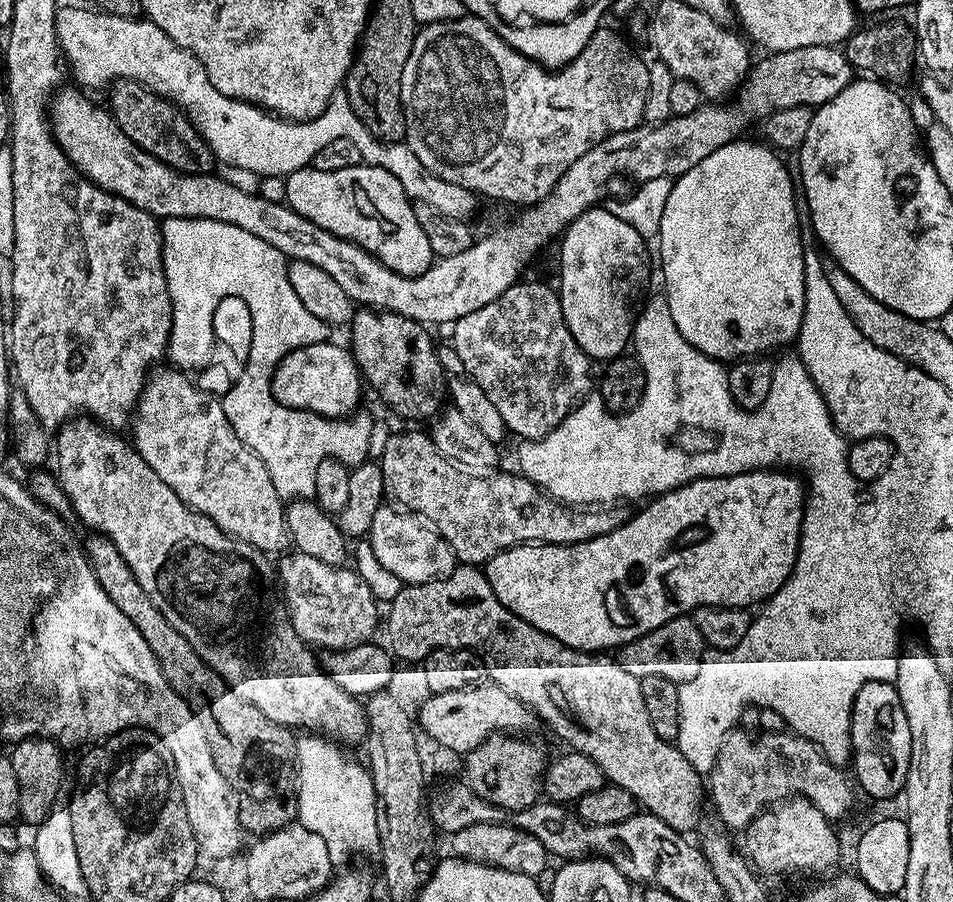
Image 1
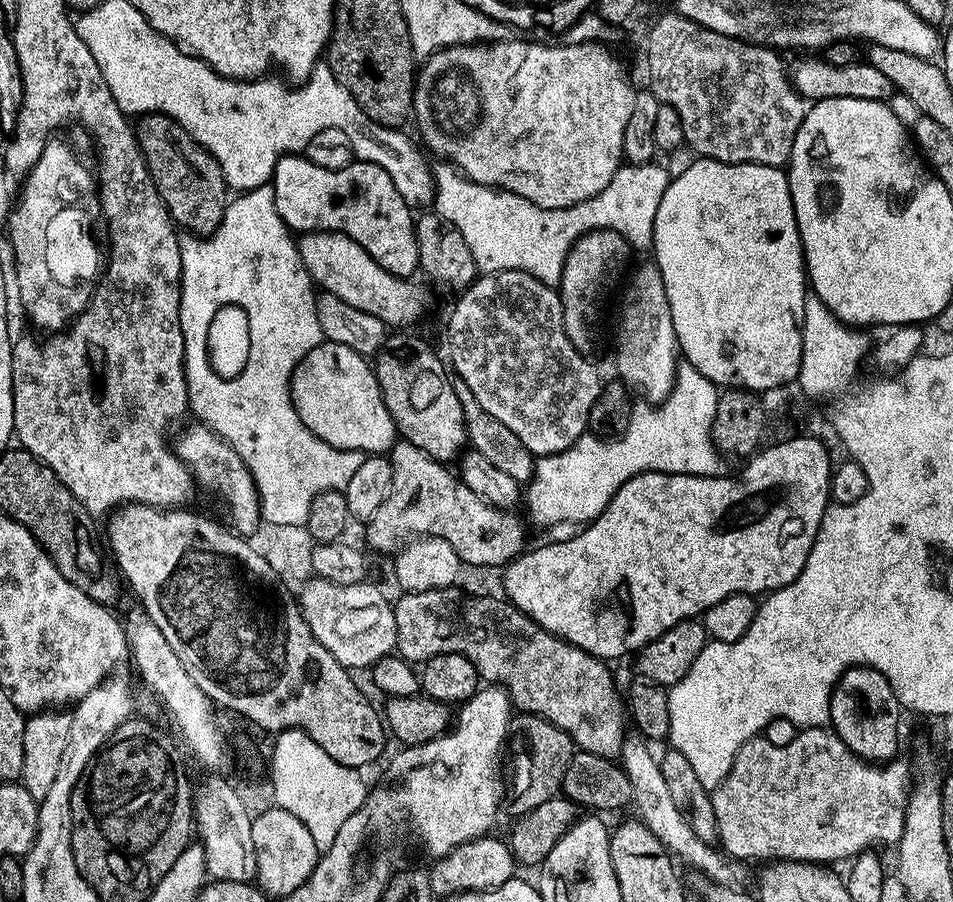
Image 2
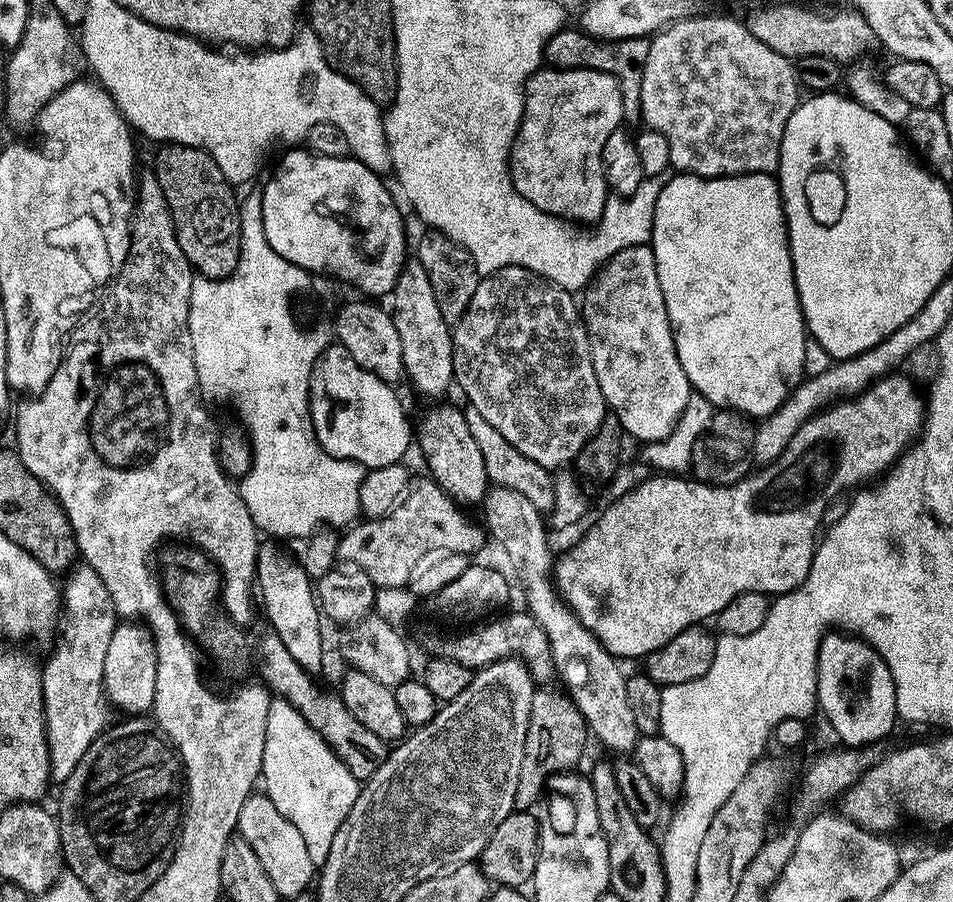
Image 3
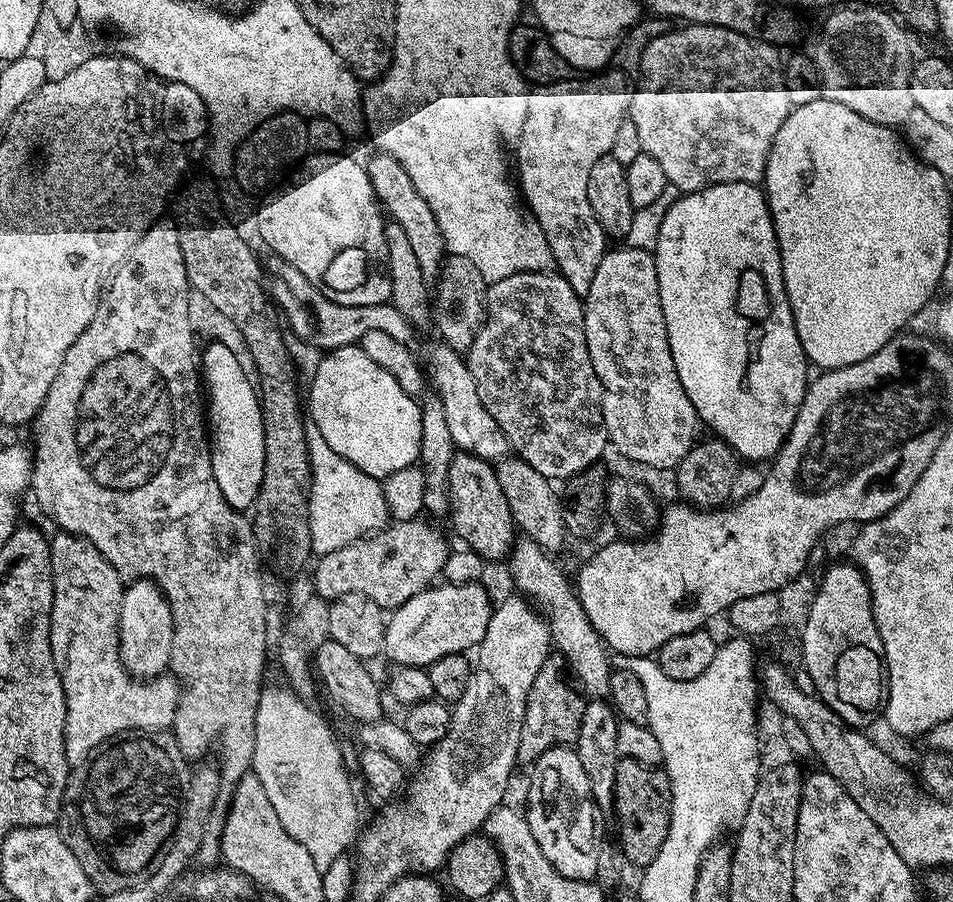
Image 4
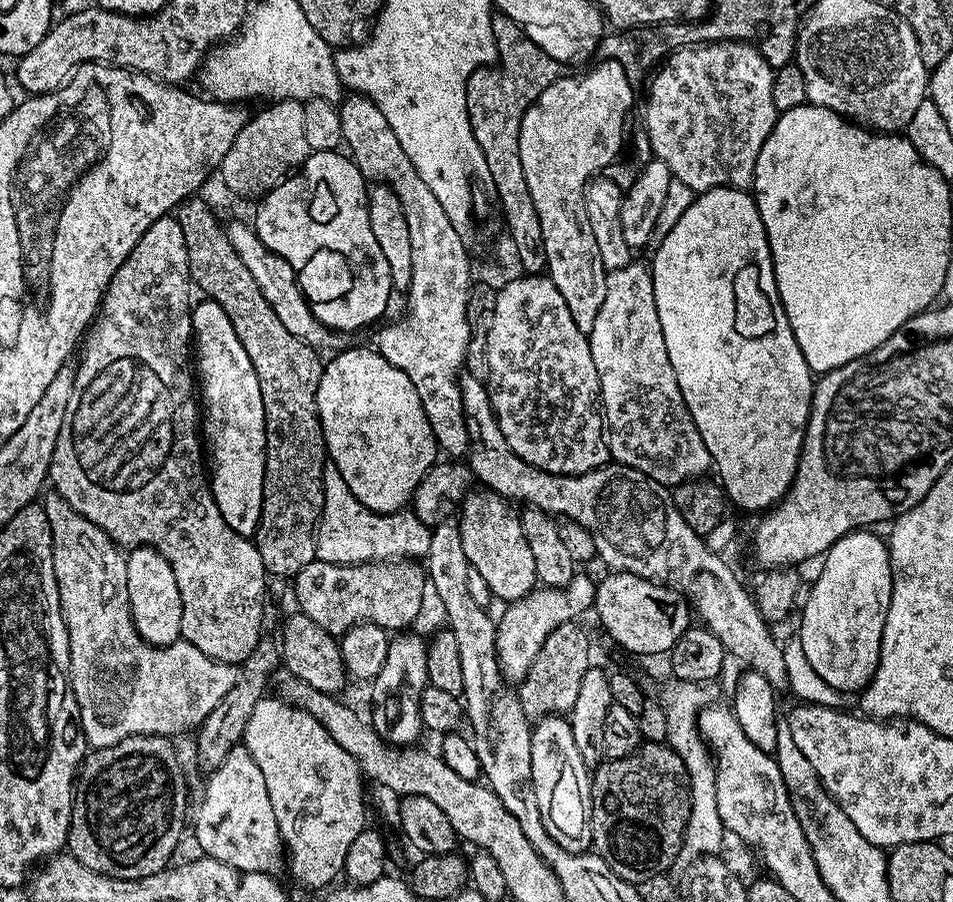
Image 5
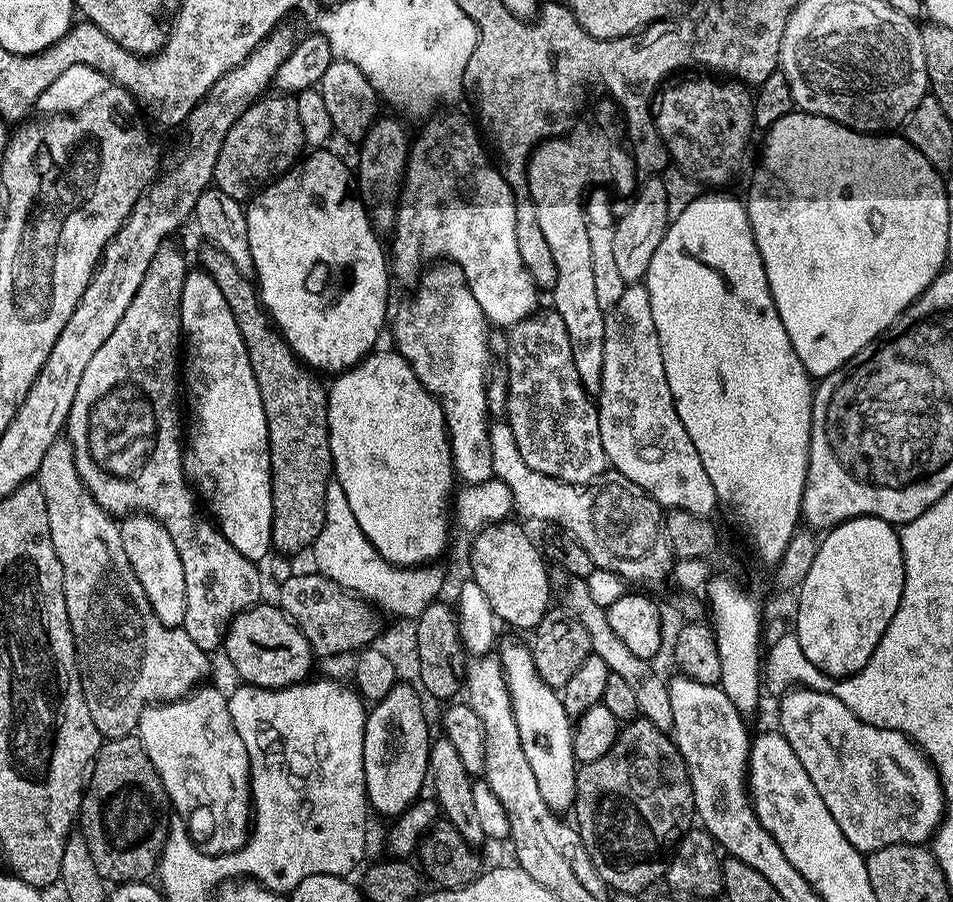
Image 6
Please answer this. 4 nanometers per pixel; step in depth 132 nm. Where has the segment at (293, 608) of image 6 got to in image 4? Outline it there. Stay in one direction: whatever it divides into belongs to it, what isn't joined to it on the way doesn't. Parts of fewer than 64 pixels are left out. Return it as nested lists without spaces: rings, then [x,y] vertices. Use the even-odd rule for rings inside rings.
[[[424,518],[397,520],[371,536],[350,542],[350,546],[342,546],[342,550],[319,557],[314,573],[316,595],[329,602],[342,596],[358,596],[378,602],[380,608],[393,610],[419,591],[432,587],[443,573],[450,545],[447,538],[427,522],[432,523]]]

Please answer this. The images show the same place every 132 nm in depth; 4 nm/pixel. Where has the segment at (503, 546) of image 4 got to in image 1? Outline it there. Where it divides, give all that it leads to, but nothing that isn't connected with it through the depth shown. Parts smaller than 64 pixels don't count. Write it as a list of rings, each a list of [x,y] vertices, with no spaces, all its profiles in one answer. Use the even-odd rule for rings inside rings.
[[[361,307],[353,311],[352,323],[352,344],[350,351],[360,367],[360,375],[374,391],[380,395],[380,400],[388,408],[393,408],[400,416],[408,420],[431,421],[441,411],[442,403],[436,397],[436,392],[443,393],[446,385],[444,382],[444,371],[440,365],[437,345],[432,345],[432,336],[425,325],[414,322],[405,316],[399,316],[393,312],[373,310]]]

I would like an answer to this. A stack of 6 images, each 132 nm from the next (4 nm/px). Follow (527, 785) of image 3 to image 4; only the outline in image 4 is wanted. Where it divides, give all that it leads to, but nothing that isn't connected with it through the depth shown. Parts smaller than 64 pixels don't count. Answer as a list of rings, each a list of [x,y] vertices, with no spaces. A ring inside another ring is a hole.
[[[549,654],[546,662],[542,662],[542,670],[538,670],[538,678],[534,678],[534,686],[530,686],[526,718],[522,722],[522,738],[518,746],[518,761],[521,765],[531,766],[539,756],[546,754],[546,750],[575,745],[578,738],[586,700],[567,675],[556,676],[556,660],[555,655]]]

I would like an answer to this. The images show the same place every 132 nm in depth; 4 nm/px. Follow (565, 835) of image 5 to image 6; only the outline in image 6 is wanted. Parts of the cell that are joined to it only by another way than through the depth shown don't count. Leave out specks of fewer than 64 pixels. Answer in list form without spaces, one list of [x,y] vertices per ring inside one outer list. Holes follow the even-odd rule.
[[[501,639],[498,644],[500,664],[504,667],[506,686],[514,710],[514,722],[518,722],[518,738],[522,751],[530,761],[530,770],[538,781],[538,791],[546,806],[554,813],[564,814],[576,802],[576,770],[572,745],[573,721],[566,714],[560,700],[560,692],[546,686],[534,666],[531,647],[520,640]]]

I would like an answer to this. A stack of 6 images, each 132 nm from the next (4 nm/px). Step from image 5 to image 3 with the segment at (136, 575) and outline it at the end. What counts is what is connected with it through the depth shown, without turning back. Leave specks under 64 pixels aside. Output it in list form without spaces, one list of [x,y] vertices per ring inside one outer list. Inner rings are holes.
[[[140,622],[117,623],[114,634],[110,638],[110,646],[106,649],[106,666],[102,670],[104,694],[109,705],[121,708],[124,714],[144,714],[151,709],[154,702],[154,678],[156,677],[156,651],[152,645],[152,634]]]

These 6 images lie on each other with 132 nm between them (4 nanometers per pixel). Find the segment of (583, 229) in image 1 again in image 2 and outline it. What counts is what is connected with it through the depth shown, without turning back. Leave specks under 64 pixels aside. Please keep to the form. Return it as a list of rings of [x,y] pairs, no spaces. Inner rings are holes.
[[[612,230],[587,232],[571,250],[562,270],[559,293],[564,311],[564,325],[570,342],[580,352],[591,353],[592,323],[600,316],[604,295],[616,284],[616,279],[628,264],[630,249],[626,238]]]

